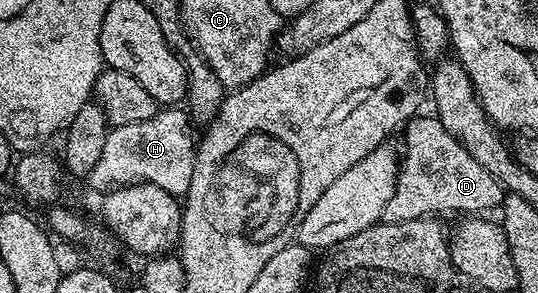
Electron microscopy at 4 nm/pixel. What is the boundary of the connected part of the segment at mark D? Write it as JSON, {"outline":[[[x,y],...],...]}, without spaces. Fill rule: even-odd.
{"outline":[[[416,115],[406,122],[399,174],[393,199],[385,203],[382,220],[386,224],[412,221],[418,217],[443,215],[452,209],[459,215],[483,215],[486,209],[498,210],[505,196],[503,186],[461,147],[461,143],[440,123],[438,116]]]}

